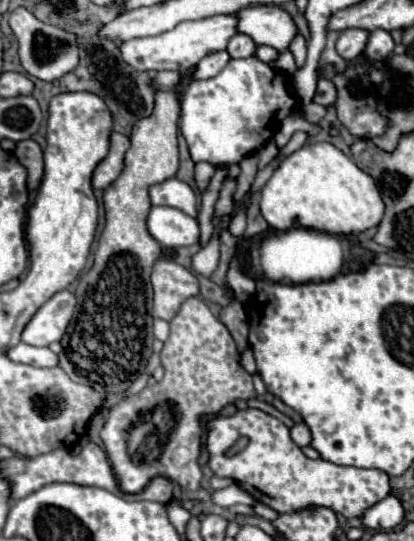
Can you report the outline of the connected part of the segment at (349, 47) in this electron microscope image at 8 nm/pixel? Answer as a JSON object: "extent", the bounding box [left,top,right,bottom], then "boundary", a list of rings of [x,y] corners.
{"extent":[336,29,368,61],"boundary":[[[346,29],[340,33],[338,41],[336,41],[336,51],[340,57],[344,57],[346,61],[356,59],[358,55],[362,55],[366,41],[368,41],[368,31],[364,29]]]}

